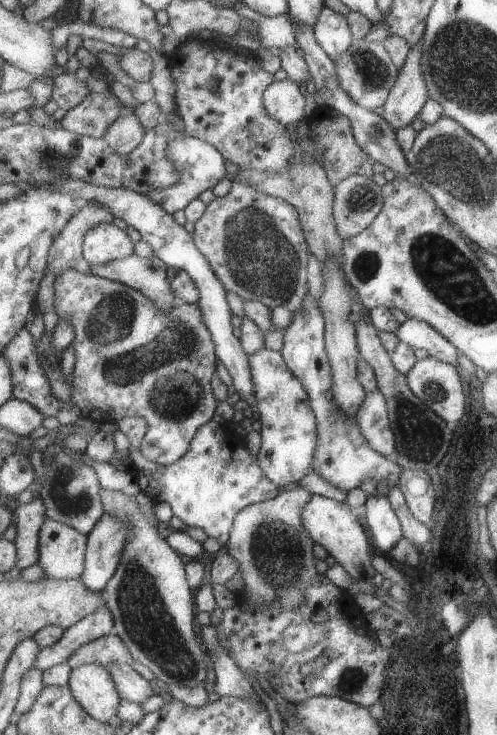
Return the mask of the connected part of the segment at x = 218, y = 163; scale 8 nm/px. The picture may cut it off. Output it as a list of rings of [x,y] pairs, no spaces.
[[[185,137],[175,139],[169,146],[169,154],[173,155],[173,162],[177,164],[177,170],[182,172],[181,182],[168,189],[157,189],[148,194],[155,202],[165,207],[169,214],[176,214],[179,210],[186,211],[186,208],[200,198],[206,190],[213,190],[224,178],[229,178],[228,162],[224,154],[211,143],[205,142],[197,137]]]

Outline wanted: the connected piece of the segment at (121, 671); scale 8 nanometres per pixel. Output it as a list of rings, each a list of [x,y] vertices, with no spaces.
[[[117,663],[108,667],[110,673],[114,676],[121,696],[126,701],[134,703],[143,703],[157,696],[159,693],[155,690],[153,682],[140,673],[136,668],[125,663]]]

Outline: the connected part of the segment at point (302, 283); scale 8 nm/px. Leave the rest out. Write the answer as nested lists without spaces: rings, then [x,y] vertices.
[[[232,179],[232,182],[232,190],[225,197],[216,198],[209,205],[204,218],[196,224],[194,234],[197,246],[209,259],[228,291],[236,293],[243,300],[259,301],[273,310],[285,307],[298,315],[304,309],[310,292],[308,266],[311,251],[301,213],[284,198],[274,197],[239,179]]]

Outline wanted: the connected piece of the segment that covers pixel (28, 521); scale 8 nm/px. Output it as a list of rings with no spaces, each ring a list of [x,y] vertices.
[[[42,497],[29,504],[18,504],[17,514],[18,536],[15,542],[19,549],[21,570],[31,568],[41,560],[41,533],[47,520],[47,505]]]

